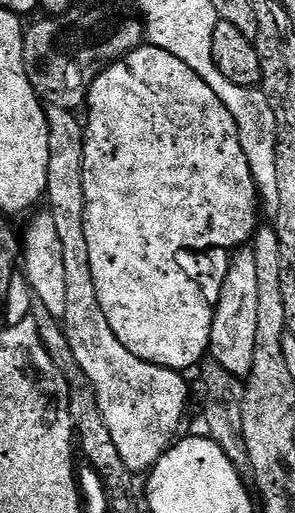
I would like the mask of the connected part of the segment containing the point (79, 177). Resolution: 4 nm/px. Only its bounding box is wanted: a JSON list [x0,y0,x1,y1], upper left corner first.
[46,106,190,472]

